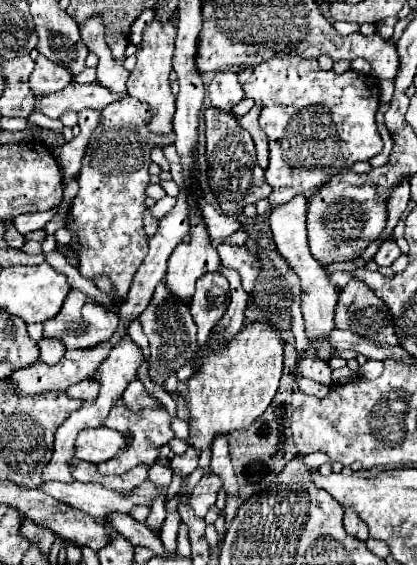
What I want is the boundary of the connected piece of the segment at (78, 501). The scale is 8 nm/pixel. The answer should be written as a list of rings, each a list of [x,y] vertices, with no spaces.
[[[45,482],[39,488],[45,494],[59,498],[73,508],[81,508],[81,511],[91,516],[105,516],[109,512],[129,512],[129,508],[133,506],[151,504],[159,494],[153,482],[145,484],[145,488],[137,488],[133,496],[117,496],[117,492],[101,484],[83,484],[83,482],[73,482],[73,484]]]

